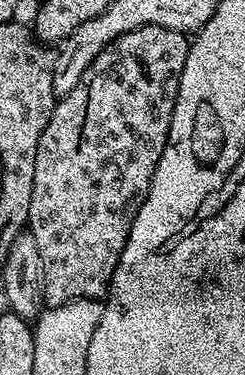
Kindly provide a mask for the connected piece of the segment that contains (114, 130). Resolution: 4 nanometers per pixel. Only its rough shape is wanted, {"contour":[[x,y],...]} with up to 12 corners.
{"contour":[[186,32],[114,39],[35,149],[45,307],[104,300]]}

